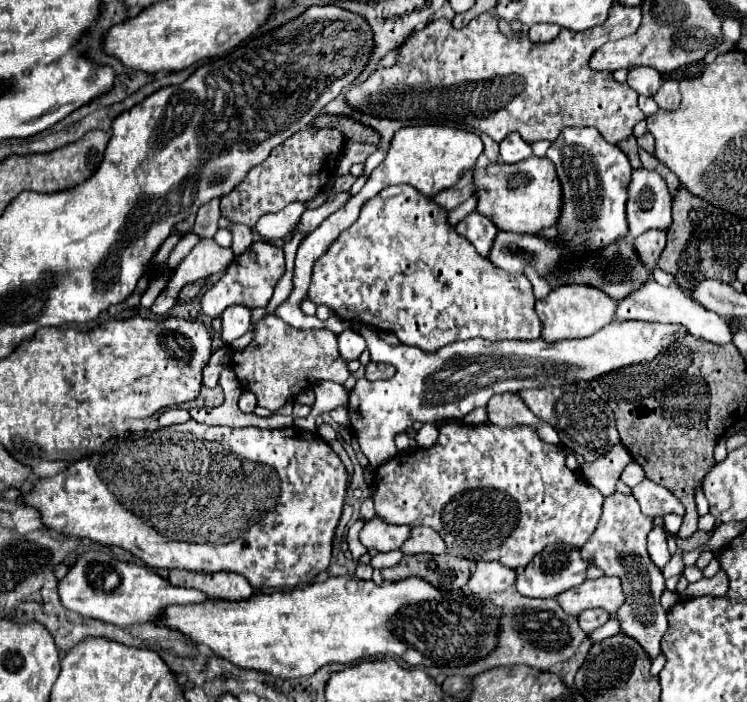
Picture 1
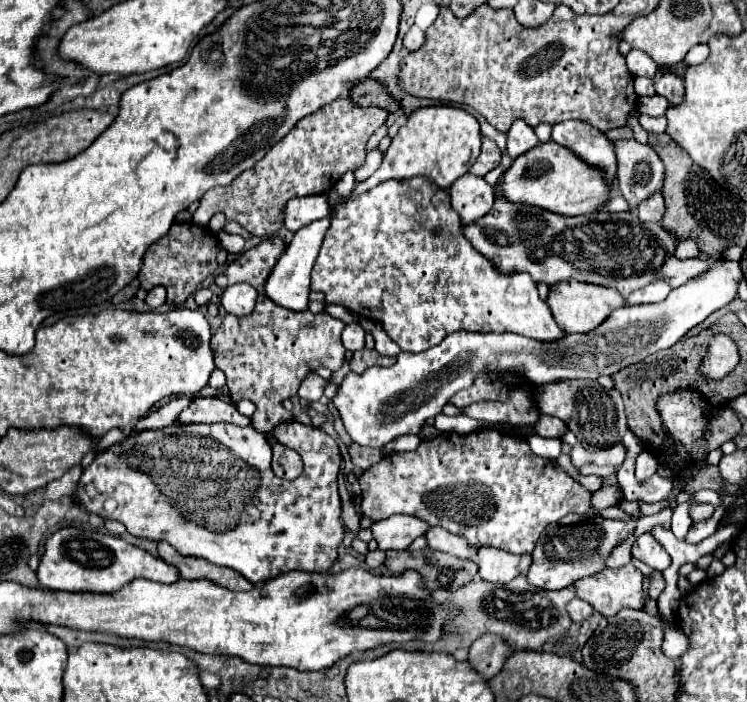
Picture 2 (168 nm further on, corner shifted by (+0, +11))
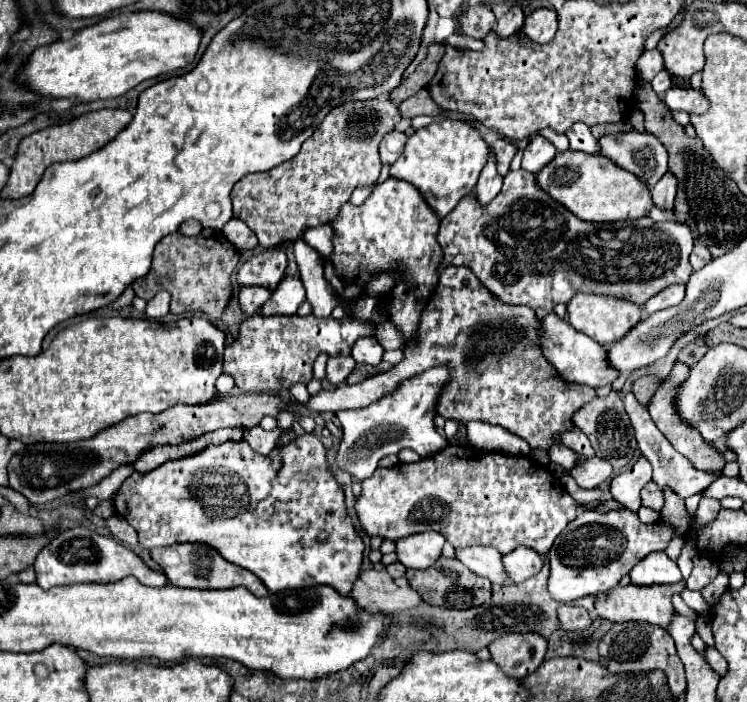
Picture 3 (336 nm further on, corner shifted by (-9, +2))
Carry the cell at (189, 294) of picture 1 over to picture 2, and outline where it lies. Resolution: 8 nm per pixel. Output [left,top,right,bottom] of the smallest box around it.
[137,223,227,307]

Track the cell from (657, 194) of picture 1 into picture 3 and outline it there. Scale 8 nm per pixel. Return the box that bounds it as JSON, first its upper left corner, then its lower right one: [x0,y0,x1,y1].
[598,130,668,188]

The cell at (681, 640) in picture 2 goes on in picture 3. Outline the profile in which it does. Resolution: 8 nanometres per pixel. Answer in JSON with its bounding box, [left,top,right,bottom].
[704,648,726,674]

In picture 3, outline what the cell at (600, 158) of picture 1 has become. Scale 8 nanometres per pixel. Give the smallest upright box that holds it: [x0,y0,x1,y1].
[566,122,600,154]

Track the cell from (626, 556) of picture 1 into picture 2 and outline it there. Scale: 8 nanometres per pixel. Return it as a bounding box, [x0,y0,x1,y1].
[591,487,621,507]

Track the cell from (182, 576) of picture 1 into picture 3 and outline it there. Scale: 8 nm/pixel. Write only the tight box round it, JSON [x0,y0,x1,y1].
[150,544,268,598]

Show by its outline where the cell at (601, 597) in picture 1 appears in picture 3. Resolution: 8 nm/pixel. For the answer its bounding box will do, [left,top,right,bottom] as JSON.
[594,584,674,628]

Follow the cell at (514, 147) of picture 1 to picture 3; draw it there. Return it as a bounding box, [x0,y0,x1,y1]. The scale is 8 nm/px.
[522,134,556,172]

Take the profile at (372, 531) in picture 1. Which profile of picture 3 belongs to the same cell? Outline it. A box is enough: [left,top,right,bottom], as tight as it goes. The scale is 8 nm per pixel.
[396,532,444,568]

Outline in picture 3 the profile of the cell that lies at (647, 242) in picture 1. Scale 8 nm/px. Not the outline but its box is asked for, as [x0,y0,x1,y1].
[652,172,676,210]

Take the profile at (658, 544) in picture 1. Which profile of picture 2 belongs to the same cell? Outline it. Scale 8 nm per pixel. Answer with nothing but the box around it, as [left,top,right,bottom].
[631,533,671,571]

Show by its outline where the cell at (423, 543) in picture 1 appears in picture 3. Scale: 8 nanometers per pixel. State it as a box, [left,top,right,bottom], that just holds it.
[456,546,506,584]

